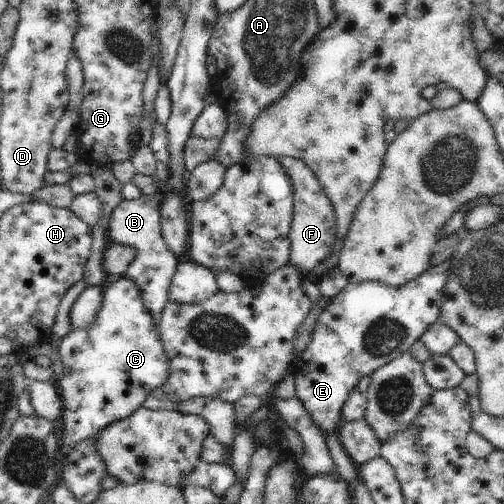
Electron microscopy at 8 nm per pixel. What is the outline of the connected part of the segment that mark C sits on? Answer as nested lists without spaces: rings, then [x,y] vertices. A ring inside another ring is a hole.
[[[125,276],[118,278],[118,280],[116,280],[116,282],[113,282],[112,284],[107,284],[105,286],[104,300],[102,300],[102,306],[100,306],[100,310],[98,310],[98,316],[96,316],[96,320],[94,320],[94,324],[92,324],[92,326],[90,326],[90,328],[78,328],[78,330],[70,329],[70,332],[68,332],[68,334],[66,334],[66,336],[63,336],[61,338],[61,342],[59,343],[58,352],[60,354],[60,360],[62,361],[62,366],[64,368],[64,370],[63,370],[64,374],[62,374],[62,378],[60,378],[60,382],[57,384],[58,388],[60,389],[60,393],[62,395],[63,401],[64,401],[63,414],[61,417],[62,421],[64,422],[64,431],[63,431],[62,440],[60,441],[60,442],[62,442],[62,445],[59,446],[60,467],[61,467],[62,459],[68,458],[68,454],[70,454],[70,452],[72,452],[72,450],[74,450],[74,448],[76,448],[76,446],[78,446],[78,444],[80,444],[80,442],[84,442],[84,440],[86,440],[86,438],[94,437],[96,434],[98,434],[98,432],[100,432],[100,430],[105,428],[105,425],[112,424],[112,422],[116,422],[116,420],[122,420],[123,418],[128,418],[128,416],[130,416],[130,414],[134,414],[134,412],[136,412],[136,409],[140,408],[140,406],[142,406],[144,404],[144,401],[146,400],[146,398],[148,398],[148,394],[150,394],[150,392],[152,392],[152,390],[156,390],[156,388],[160,388],[160,386],[162,386],[162,384],[164,384],[164,382],[166,382],[166,380],[168,380],[168,374],[170,374],[170,372],[168,372],[168,368],[170,368],[170,360],[168,360],[168,356],[166,356],[166,351],[164,350],[164,346],[162,346],[162,337],[160,336],[158,327],[156,326],[156,324],[154,324],[154,318],[152,318],[152,314],[150,314],[150,310],[146,310],[146,308],[144,308],[144,304],[142,304],[142,297],[140,296],[140,288],[138,288],[138,286],[136,286],[136,282],[134,282],[134,280],[130,280],[129,278],[126,278]]]

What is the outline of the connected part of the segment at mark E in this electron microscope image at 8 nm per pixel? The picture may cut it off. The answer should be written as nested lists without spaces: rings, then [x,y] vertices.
[[[446,261],[430,267],[418,278],[396,288],[384,282],[348,283],[338,296],[330,299],[328,305],[324,306],[322,314],[316,320],[312,340],[306,350],[295,359],[292,373],[295,378],[296,397],[302,401],[314,424],[324,430],[325,437],[332,434],[338,422],[343,420],[343,404],[346,404],[350,392],[357,389],[358,382],[366,376],[371,377],[378,368],[398,358],[418,341],[432,324],[438,323],[448,274],[450,274],[450,262]]]

